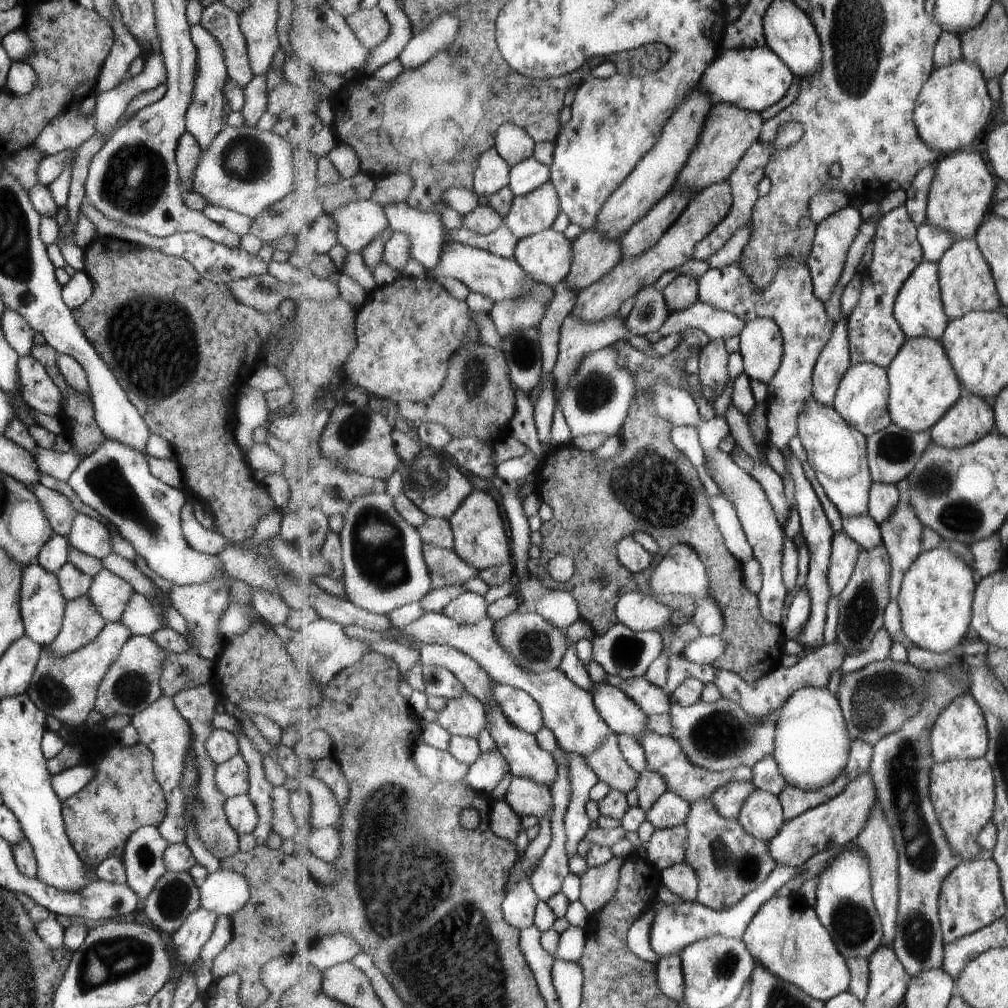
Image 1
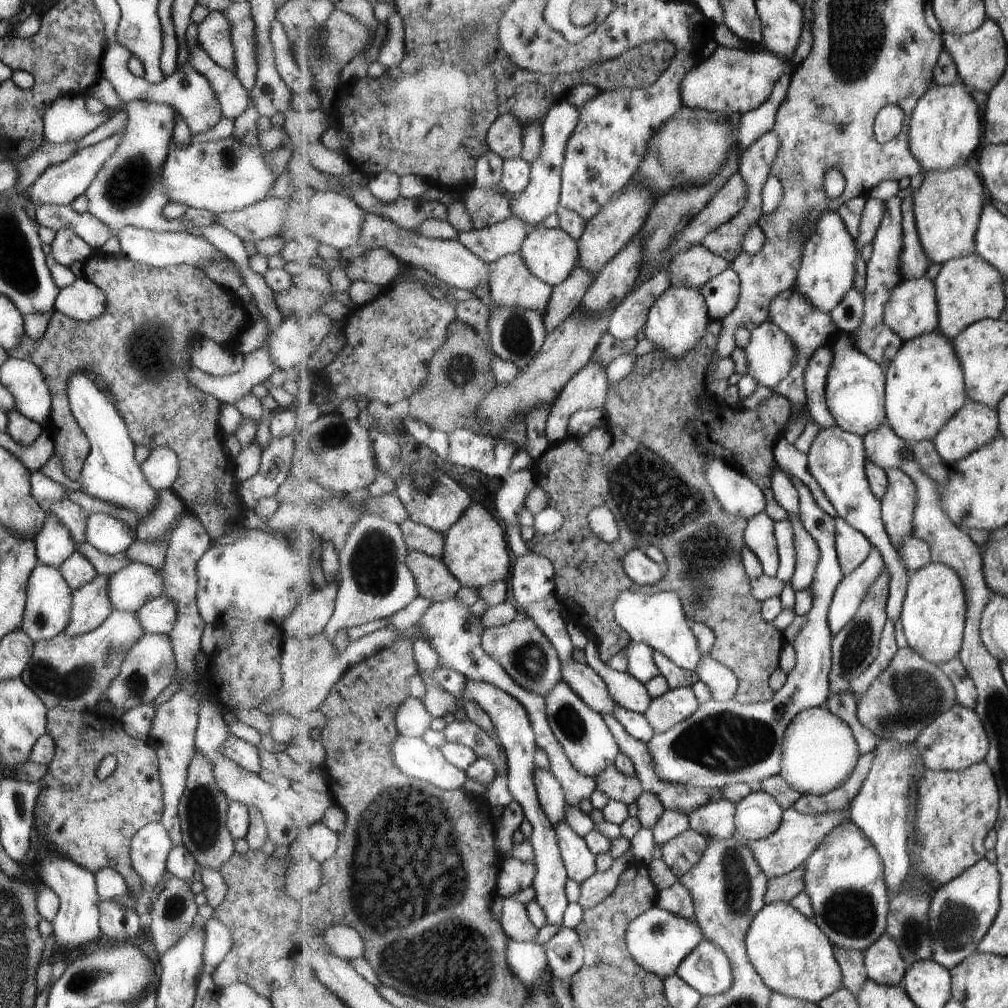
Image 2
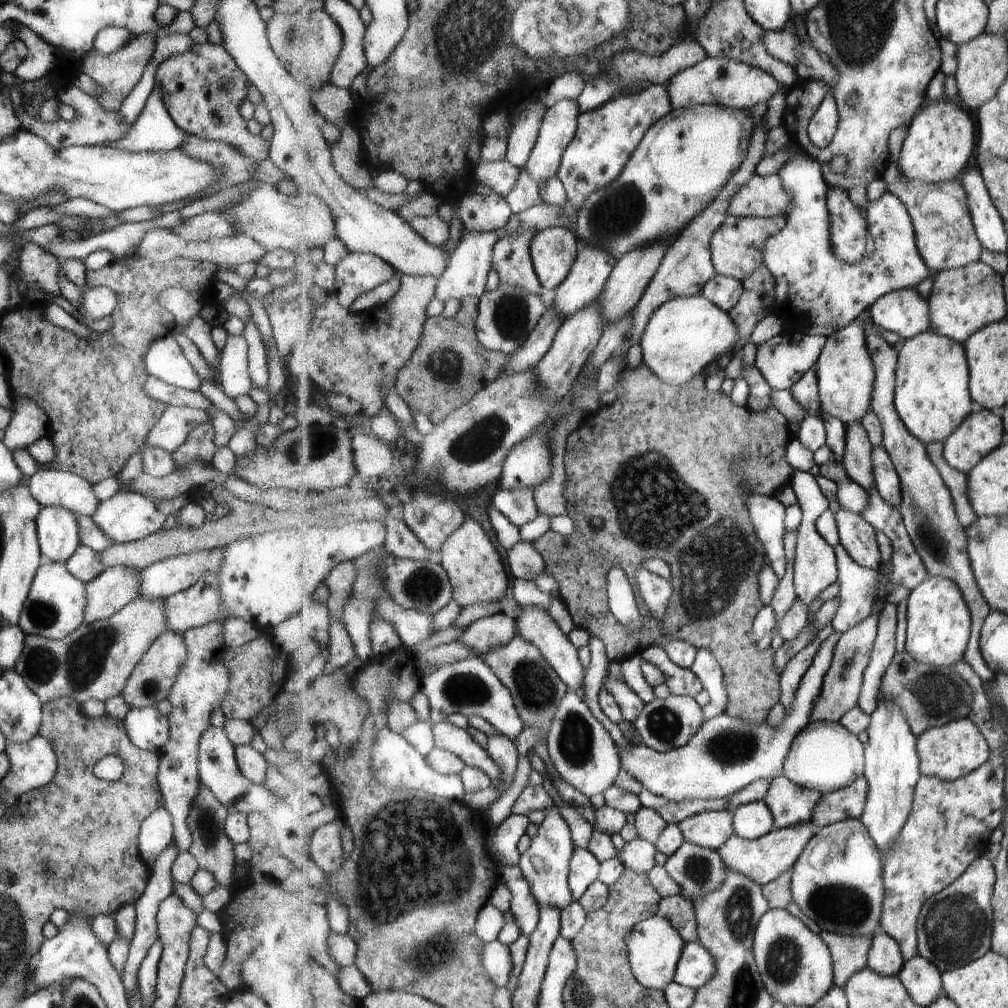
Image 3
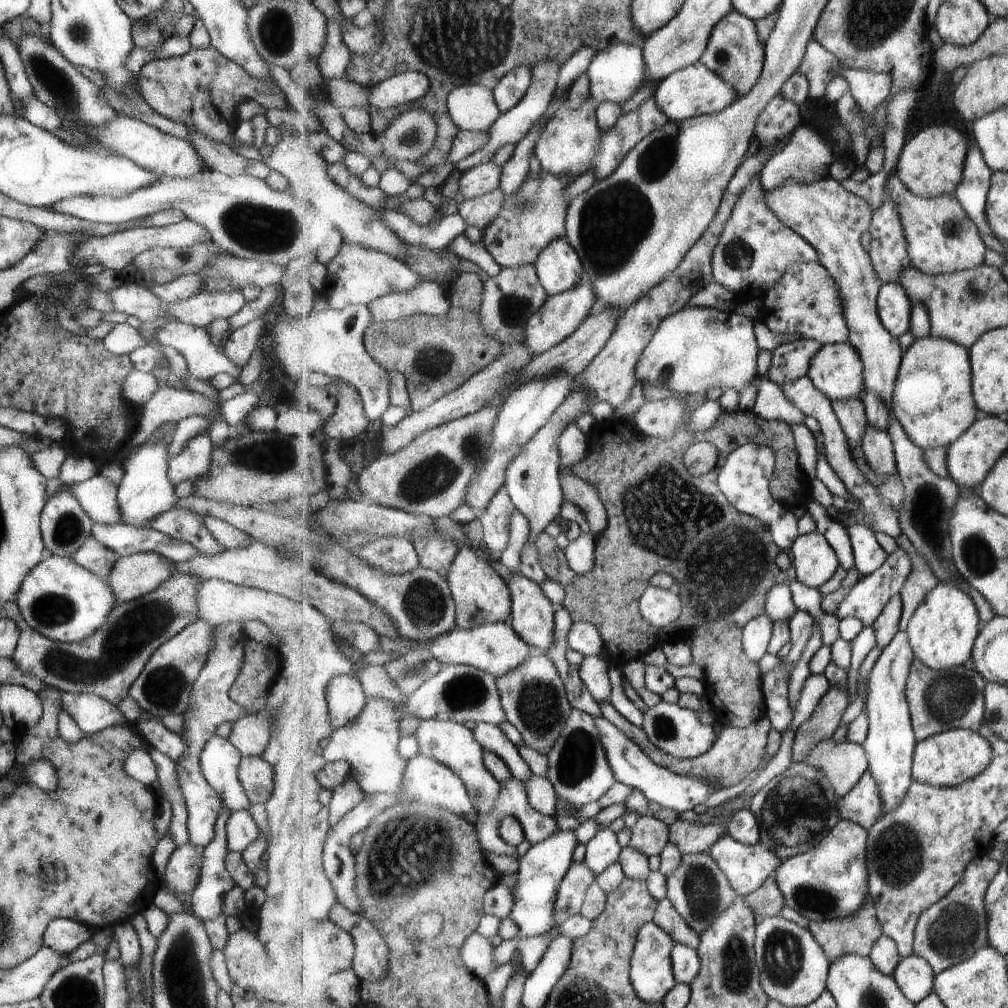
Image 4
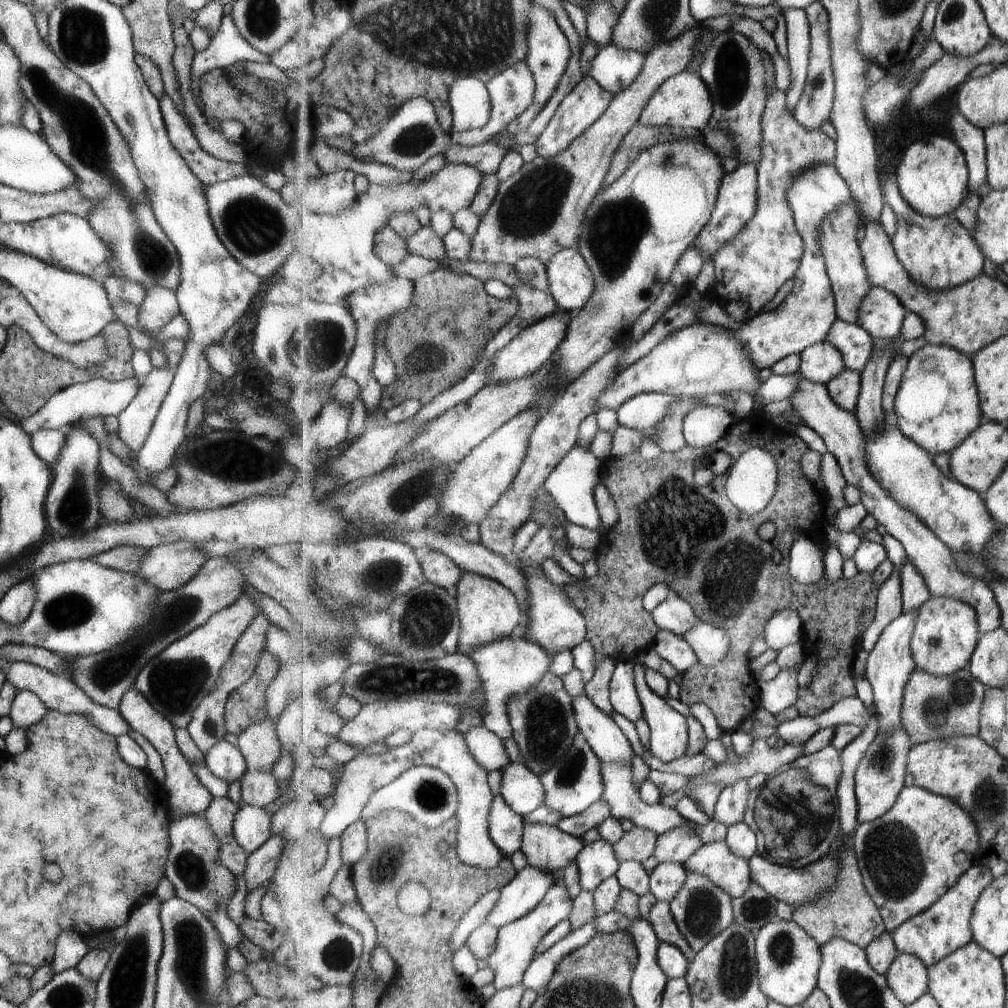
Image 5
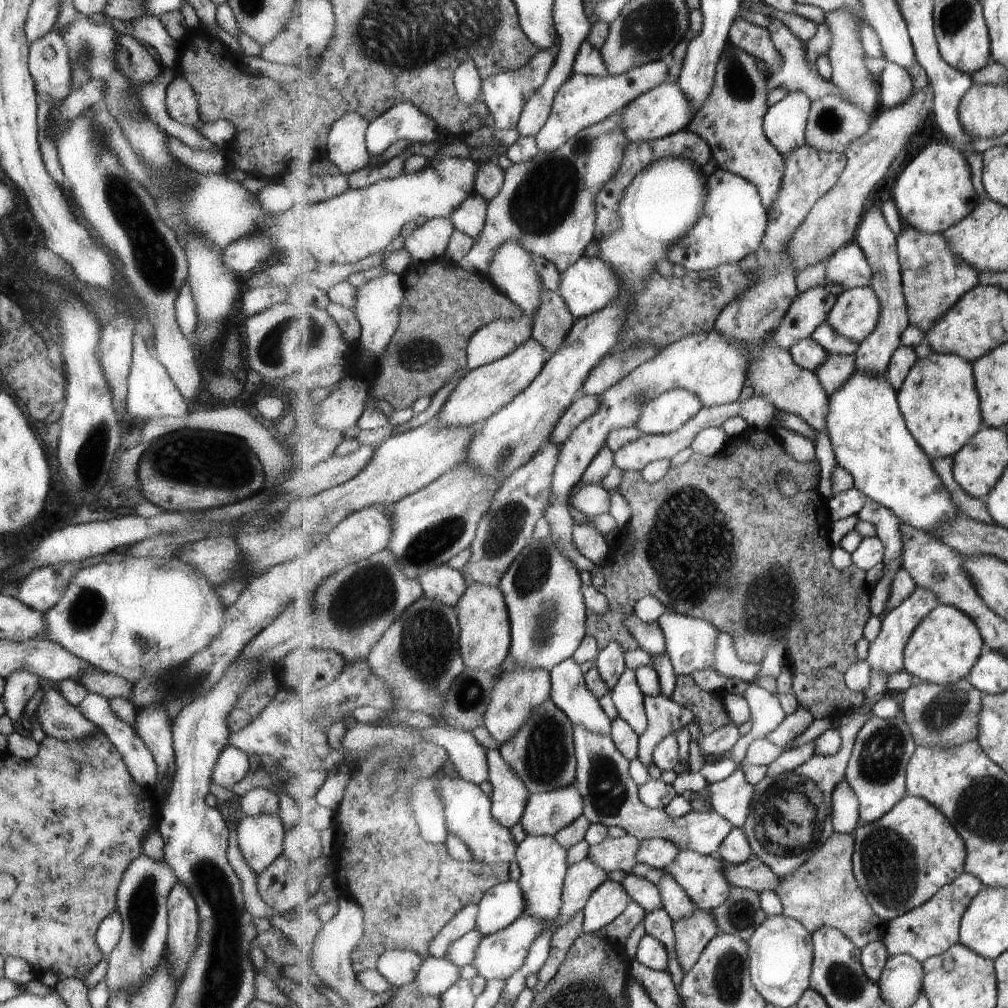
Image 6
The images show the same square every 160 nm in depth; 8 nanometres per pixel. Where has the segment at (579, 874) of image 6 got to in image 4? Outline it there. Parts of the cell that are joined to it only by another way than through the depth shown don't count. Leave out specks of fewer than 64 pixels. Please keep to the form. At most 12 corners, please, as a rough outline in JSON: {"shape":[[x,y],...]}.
{"shape":[[599,831],[586,844],[586,865],[599,879],[620,859],[615,832]]}

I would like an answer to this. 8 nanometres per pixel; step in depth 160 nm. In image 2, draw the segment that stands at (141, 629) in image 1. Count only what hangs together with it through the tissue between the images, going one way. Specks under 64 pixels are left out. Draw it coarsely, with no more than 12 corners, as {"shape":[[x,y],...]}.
{"shape":[[161,594],[135,612],[145,633],[167,635],[176,604]]}

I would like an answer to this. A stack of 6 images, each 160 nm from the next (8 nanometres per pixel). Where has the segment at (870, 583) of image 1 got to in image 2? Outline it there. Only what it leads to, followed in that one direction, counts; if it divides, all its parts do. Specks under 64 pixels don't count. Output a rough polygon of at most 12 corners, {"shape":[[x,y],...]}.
{"shape":[[885,568],[855,618],[833,637],[830,694],[876,662],[888,623]]}

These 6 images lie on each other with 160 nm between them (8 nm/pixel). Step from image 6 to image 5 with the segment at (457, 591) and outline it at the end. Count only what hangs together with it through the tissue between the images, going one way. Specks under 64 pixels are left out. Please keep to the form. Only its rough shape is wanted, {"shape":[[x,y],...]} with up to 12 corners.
{"shape":[[441,551],[421,553],[429,582],[454,591],[464,570]]}

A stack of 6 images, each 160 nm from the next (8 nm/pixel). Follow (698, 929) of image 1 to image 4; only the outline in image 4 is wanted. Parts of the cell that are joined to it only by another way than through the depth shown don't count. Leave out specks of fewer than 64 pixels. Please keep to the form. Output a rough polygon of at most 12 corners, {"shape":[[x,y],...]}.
{"shape":[[654,920],[639,931],[630,977],[661,1003],[678,983],[673,937]]}

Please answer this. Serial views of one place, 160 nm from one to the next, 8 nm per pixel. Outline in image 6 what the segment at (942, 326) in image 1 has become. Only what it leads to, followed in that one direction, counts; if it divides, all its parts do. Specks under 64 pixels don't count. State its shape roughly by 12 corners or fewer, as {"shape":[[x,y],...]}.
{"shape":[[870,286],[847,288],[827,323],[861,344],[878,327],[881,301]]}

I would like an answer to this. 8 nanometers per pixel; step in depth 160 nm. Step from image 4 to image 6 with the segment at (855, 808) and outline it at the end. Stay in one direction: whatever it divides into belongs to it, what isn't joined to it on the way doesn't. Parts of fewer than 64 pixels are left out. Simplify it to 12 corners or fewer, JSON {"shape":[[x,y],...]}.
{"shape":[[872,716],[845,778],[865,823],[908,795],[916,740],[905,716]]}

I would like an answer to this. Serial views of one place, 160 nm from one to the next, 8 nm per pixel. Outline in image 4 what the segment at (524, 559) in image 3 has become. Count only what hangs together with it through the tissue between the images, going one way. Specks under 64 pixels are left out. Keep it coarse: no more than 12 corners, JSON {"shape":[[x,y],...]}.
{"shape":[[572,391],[512,462],[505,487],[530,540],[561,521],[559,437],[589,413]]}

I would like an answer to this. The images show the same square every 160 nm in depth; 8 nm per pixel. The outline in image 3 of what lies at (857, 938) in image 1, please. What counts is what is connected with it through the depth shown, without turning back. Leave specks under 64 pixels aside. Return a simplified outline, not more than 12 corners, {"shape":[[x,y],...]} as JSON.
{"shape":[[861,819],[817,828],[792,866],[823,931],[880,931],[882,852]]}

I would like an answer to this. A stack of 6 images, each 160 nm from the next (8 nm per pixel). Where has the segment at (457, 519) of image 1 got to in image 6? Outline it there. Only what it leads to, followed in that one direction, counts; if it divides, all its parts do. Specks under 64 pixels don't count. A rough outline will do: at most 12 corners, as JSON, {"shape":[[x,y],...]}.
{"shape":[[472,582],[457,606],[467,668],[499,668],[512,647],[502,590]]}

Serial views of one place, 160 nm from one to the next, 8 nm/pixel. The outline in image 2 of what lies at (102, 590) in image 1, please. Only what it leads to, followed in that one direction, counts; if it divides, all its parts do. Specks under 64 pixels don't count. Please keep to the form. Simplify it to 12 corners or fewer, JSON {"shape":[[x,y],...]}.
{"shape":[[129,563],[108,576],[112,610],[136,611],[163,592],[158,568]]}

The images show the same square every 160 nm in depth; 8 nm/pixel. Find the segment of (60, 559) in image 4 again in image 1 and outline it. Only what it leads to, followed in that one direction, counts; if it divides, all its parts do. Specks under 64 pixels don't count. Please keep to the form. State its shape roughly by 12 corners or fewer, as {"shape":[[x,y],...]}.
{"shape":[[36,562],[22,570],[24,635],[40,647],[64,613],[57,577]]}

